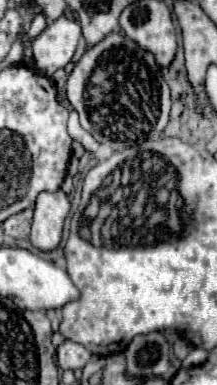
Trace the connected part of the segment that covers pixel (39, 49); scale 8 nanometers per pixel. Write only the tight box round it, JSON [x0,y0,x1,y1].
[33,16,81,76]

